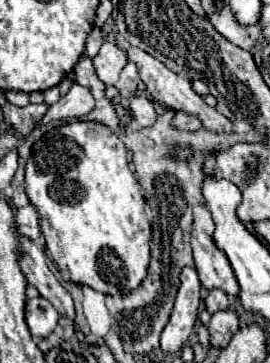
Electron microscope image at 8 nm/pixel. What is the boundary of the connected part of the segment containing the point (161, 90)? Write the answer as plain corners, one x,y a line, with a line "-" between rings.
129,47
125,53
127,53
127,59
137,65
139,75
141,75
141,81
145,83
149,95
151,95
157,103
161,103
161,105
165,105
165,107
171,107
171,109
175,109
175,111
185,111
185,113
197,115
197,117
203,121
203,127
205,127
205,129
211,129
211,131
231,131
231,121
229,121
227,117
223,117
221,113
217,113
213,107
205,105
203,99
191,89
189,79
179,77
177,73
173,73
171,69
167,69
161,61
157,61
155,57
151,57
149,53
145,53
145,51
139,49
139,47

